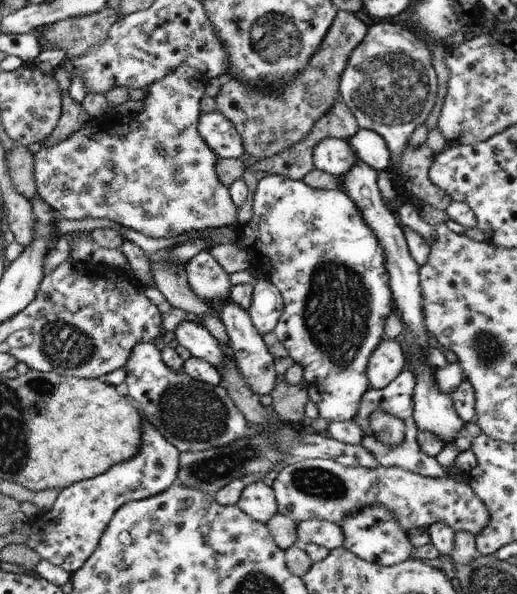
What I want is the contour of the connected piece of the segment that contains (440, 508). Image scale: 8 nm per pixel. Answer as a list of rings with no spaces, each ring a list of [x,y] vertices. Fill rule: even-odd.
[[[299,459],[287,462],[279,470],[273,481],[273,491],[277,502],[278,513],[289,517],[295,523],[310,519],[320,519],[342,524],[343,520],[355,508],[382,505],[397,516],[401,529],[414,531],[415,528],[429,528],[436,521],[444,521],[456,531],[472,533],[474,536],[487,527],[489,516],[486,505],[476,496],[470,485],[464,481],[456,481],[451,476],[433,479],[425,477],[400,467],[385,467],[378,465],[376,468],[347,467],[332,459]]]

